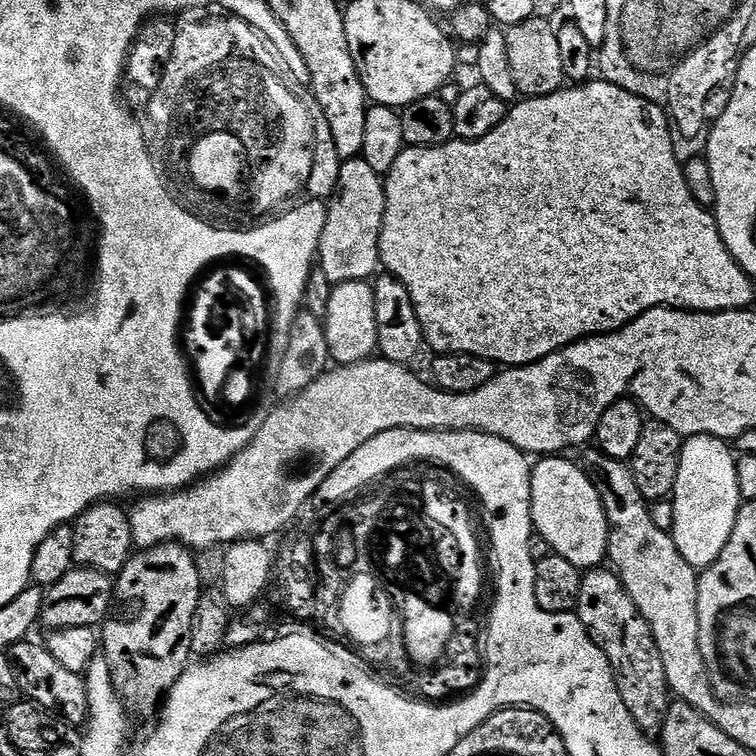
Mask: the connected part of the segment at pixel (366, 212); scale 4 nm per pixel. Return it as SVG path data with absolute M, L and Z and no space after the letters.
M364 159L345 160L340 165L336 193L330 197L327 205L318 267L326 270L326 278L330 278L333 286L359 280L371 281L381 267L380 235L386 214L384 180Z

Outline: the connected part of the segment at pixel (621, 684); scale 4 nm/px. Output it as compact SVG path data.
M601 566L584 572L582 594L578 594L575 615L580 617L582 626L586 626L590 638L600 647L602 654L606 654L614 682L618 684L618 694L622 694L622 702L626 702L630 718L638 722L643 732L659 733L670 707L666 666L662 666L662 654L646 618L642 618L638 606L634 606L615 571Z

